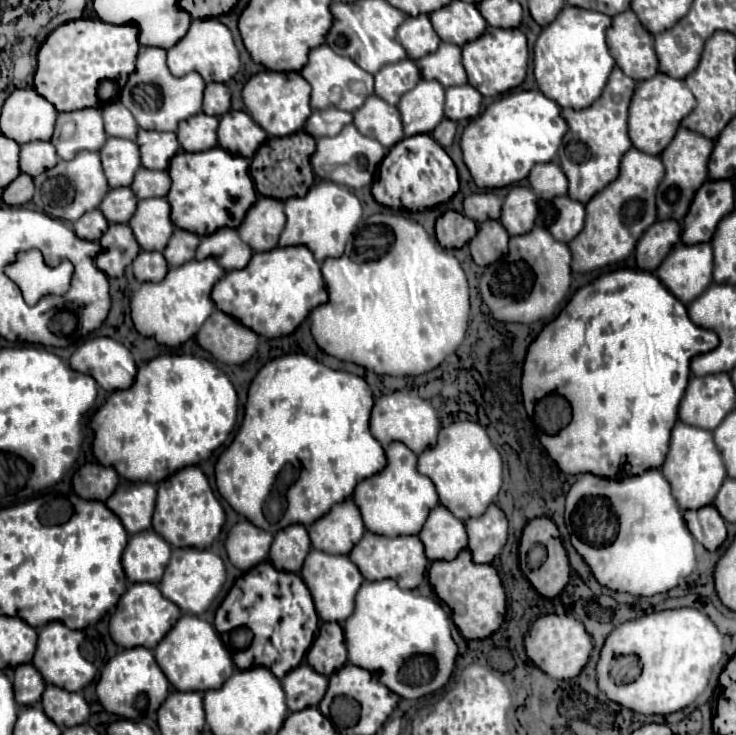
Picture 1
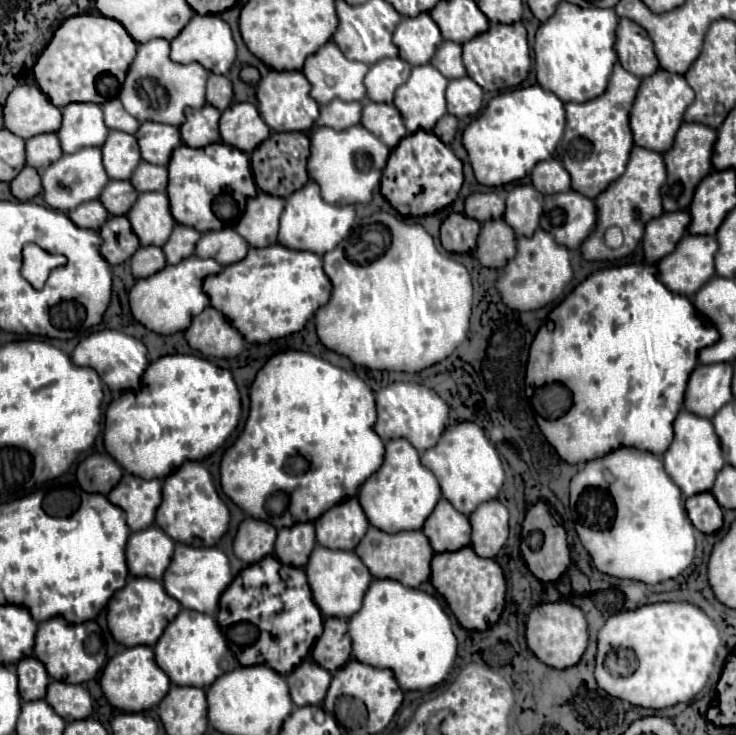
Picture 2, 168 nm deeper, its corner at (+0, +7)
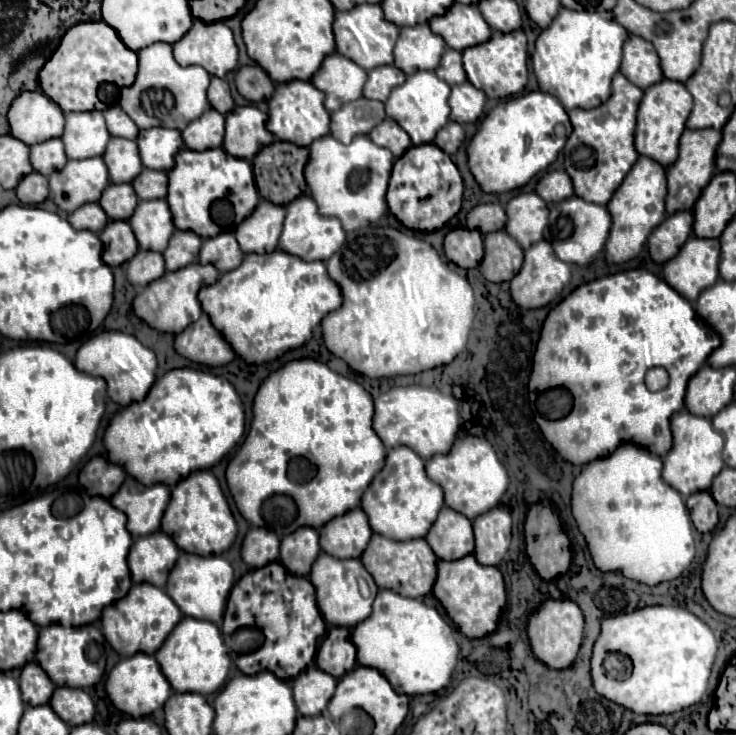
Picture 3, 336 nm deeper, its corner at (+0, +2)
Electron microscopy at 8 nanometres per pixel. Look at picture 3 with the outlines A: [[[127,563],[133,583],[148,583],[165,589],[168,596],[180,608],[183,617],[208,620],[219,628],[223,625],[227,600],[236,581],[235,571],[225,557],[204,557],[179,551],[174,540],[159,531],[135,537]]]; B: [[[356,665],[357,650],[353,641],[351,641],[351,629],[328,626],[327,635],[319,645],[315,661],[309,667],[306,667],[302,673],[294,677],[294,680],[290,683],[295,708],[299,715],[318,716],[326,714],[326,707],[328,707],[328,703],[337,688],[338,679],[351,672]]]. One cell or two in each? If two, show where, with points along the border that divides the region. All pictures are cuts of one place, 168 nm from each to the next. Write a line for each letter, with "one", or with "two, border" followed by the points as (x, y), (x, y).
A: two, border (179, 551), (176, 563), (169, 571), (165, 588)
B: two, border (313, 662), (323, 671), (328, 672), (337, 679)

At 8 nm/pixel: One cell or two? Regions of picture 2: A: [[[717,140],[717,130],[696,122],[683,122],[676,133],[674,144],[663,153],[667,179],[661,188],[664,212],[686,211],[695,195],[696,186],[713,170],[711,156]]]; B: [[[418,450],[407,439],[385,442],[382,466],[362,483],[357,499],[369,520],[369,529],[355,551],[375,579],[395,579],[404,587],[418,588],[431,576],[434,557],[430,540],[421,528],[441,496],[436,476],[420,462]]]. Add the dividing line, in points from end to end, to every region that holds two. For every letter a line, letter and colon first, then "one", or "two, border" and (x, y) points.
A: one
B: two, border (370, 525), (389, 532), (420, 530)

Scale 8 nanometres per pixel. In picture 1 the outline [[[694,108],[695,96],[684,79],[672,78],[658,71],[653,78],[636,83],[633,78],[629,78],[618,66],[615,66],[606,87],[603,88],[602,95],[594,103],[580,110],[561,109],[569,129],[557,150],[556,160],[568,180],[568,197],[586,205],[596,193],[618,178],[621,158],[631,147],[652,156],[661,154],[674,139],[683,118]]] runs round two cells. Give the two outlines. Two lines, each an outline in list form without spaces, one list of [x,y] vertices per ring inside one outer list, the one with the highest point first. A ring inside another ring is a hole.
[[[615,66],[602,95],[594,103],[580,110],[561,109],[569,129],[557,150],[556,160],[568,180],[569,198],[586,205],[596,193],[618,178],[621,158],[633,147],[628,134],[628,116],[636,85],[633,78]]]
[[[658,71],[653,78],[637,82],[629,106],[628,134],[633,147],[658,156],[670,145],[681,122],[695,108],[695,96],[684,79],[672,78]]]

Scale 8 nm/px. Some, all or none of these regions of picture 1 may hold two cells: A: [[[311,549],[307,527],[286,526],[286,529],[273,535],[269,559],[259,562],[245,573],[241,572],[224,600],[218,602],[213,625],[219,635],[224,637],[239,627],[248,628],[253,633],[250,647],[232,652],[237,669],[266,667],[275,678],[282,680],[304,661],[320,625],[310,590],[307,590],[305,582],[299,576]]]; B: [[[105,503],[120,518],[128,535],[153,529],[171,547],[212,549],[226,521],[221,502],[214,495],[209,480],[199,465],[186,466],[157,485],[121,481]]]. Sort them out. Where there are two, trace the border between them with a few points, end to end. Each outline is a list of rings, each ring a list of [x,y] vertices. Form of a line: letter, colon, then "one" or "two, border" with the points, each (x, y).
A: two, border (268, 559), (278, 569), (298, 574)
B: two, border (157, 485), (151, 520), (153, 528)

